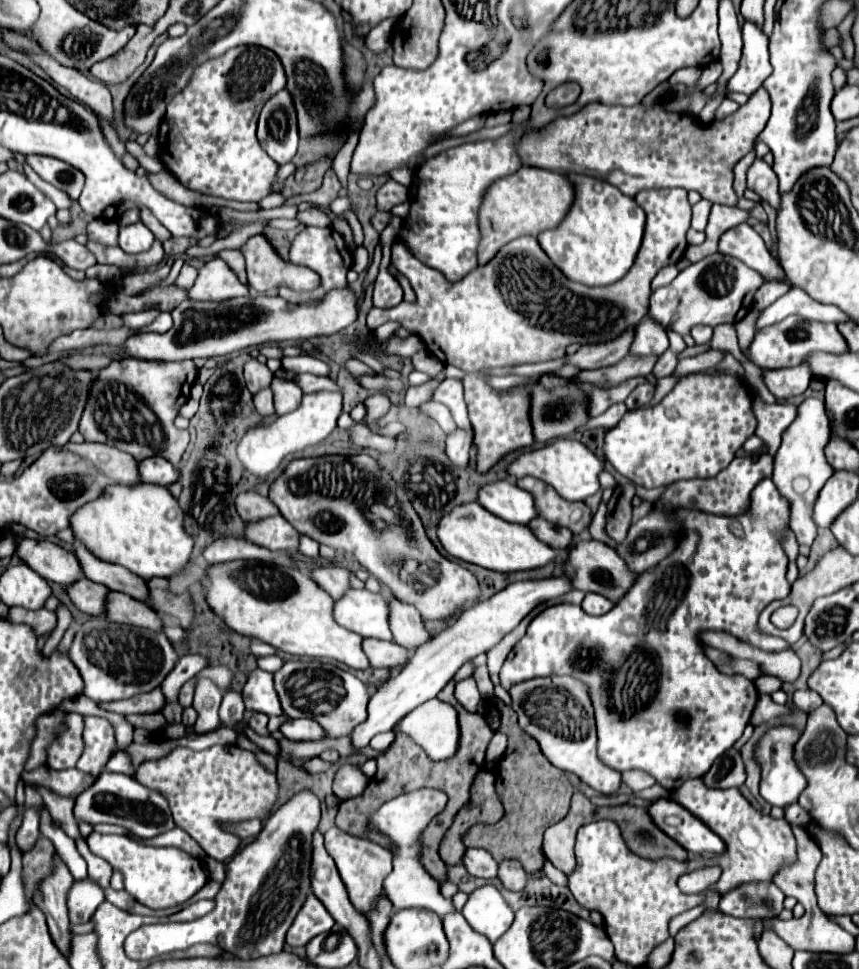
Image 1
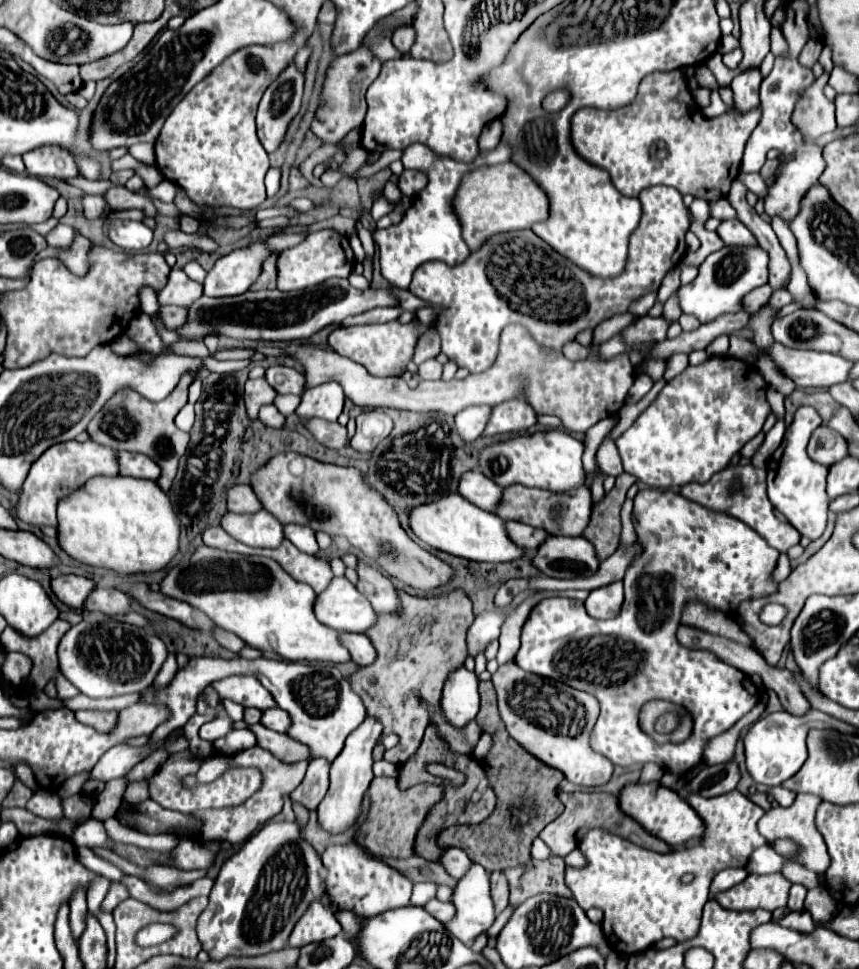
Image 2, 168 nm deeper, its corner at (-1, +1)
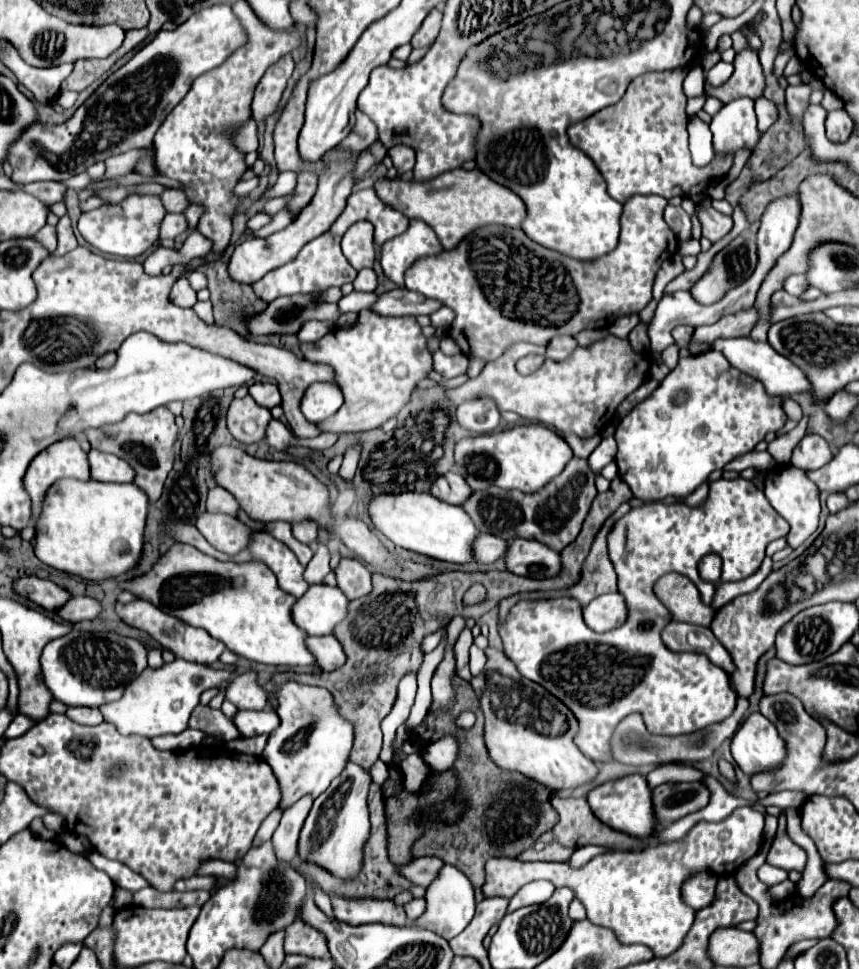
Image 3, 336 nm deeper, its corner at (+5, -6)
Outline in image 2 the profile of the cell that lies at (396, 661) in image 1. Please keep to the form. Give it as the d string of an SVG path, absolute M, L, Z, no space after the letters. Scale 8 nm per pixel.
M339 633L339 641L343 641L343 645L347 645L353 663L369 665L371 661L375 661L377 653L371 647L369 637L365 637L363 633Z

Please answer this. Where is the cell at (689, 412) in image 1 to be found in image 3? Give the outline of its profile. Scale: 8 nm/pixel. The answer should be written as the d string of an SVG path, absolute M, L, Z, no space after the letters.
M707 350L707 352L701 352L697 356L691 356L691 358L679 358L679 364L669 372L669 376L659 384L659 388L649 396L645 398L641 404L637 404L617 426L617 432L615 432L615 440L617 440L617 456L615 456L615 462L617 462L617 468L619 468L619 476L621 480L625 480L633 492L635 498L639 500L645 500L645 502L651 502L651 500L665 500L669 496L673 498L685 498L689 496L699 484L703 484L707 480L707 476L713 472L713 470L719 470L723 468L727 462L731 462L733 458L745 454L745 452L751 452L763 438L767 432L777 432L783 424L785 424L787 416L781 408L781 398L771 398L765 394L765 388L759 380L739 372L737 368L733 368L727 358L717 352L717 350Z

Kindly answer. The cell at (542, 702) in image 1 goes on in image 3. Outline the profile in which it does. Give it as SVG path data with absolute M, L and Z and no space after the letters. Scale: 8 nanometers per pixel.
M487 648L487 668L481 676L471 680L473 690L479 694L481 708L485 712L485 744L491 760L505 770L517 770L523 776L537 780L539 784L549 786L551 790L561 788L577 788L583 786L597 776L597 766L575 746L575 734L579 732L579 722L575 714L553 694L549 694L541 684L535 684L523 678L515 664L499 650Z

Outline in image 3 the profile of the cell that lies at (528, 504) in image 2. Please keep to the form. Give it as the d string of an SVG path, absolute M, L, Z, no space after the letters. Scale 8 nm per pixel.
M573 458L565 466L565 472L561 472L553 484L541 488L541 492L523 494L517 490L489 488L487 492L473 492L473 498L465 502L463 510L473 518L479 532L493 532L497 536L505 536L505 540L533 538L561 552L577 538L595 494L595 476L589 470L587 460Z

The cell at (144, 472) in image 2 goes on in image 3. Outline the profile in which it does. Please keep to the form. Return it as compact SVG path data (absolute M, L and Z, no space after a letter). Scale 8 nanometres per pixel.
M91 450L89 464L93 470L93 480L99 480L99 482L133 482L135 480L135 470L125 460L113 454Z

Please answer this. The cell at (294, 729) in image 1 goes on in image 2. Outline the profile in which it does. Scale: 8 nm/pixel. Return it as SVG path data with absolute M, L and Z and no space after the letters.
M271 707L271 709L263 711L261 725L265 725L267 729L273 729L277 733L285 733L289 729L289 725L291 725L291 719L289 719L289 715L283 709Z

